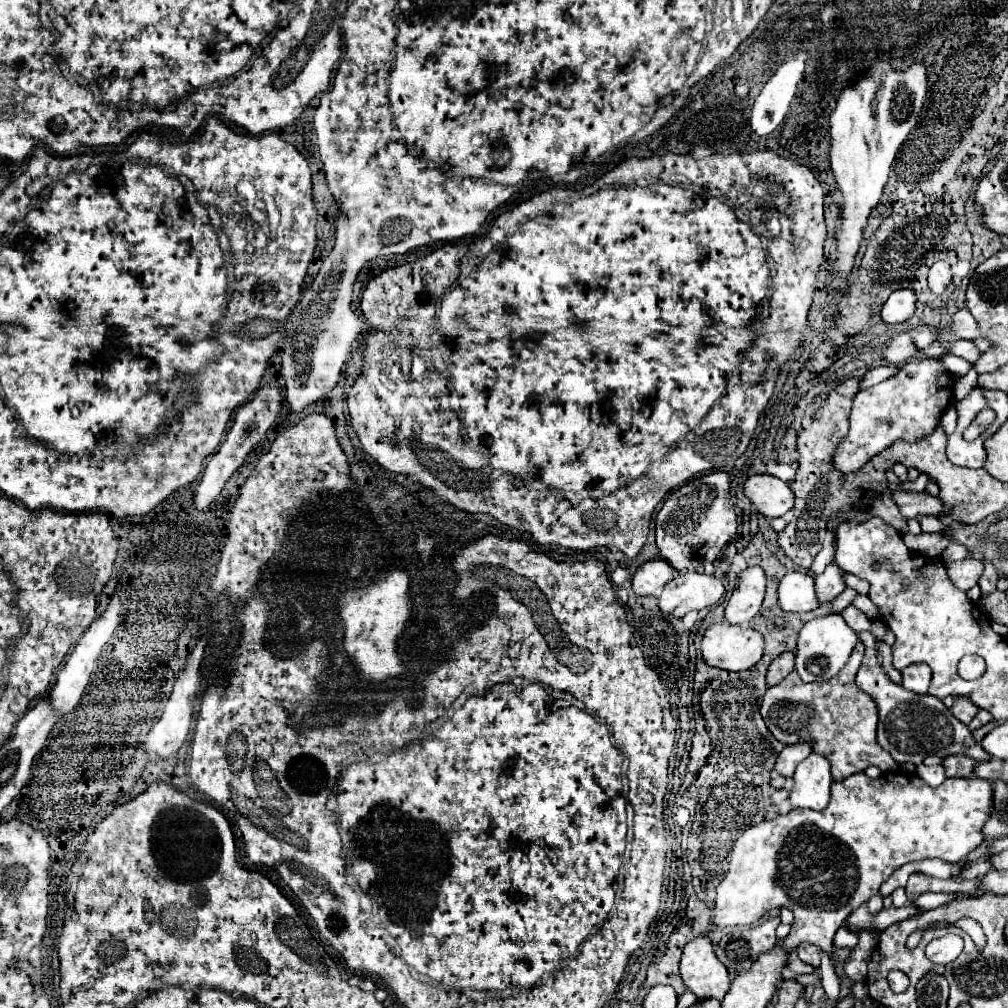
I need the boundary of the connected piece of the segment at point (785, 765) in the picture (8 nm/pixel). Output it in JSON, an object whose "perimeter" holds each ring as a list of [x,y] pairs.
{"perimeter":[[[797,743],[797,745],[785,745],[783,751],[777,757],[775,763],[775,771],[781,773],[783,777],[793,777],[795,767],[807,759],[811,755],[811,749],[807,747],[807,743]]]}

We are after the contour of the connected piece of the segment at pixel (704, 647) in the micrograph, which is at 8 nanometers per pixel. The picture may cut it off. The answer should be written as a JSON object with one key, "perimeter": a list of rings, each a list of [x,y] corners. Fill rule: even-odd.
{"perimeter":[[[717,623],[711,625],[701,641],[701,655],[709,667],[725,671],[745,671],[759,663],[763,655],[763,635],[755,629]]]}

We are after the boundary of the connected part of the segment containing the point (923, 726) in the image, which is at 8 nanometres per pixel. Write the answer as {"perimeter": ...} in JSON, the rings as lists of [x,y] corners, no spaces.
{"perimeter":[[[869,631],[859,633],[859,641],[865,645],[865,655],[861,661],[861,667],[857,671],[857,685],[867,691],[877,707],[879,707],[879,727],[877,727],[877,743],[891,753],[891,757],[903,765],[913,763],[919,765],[923,757],[927,755],[967,755],[975,761],[987,761],[991,759],[983,747],[971,737],[971,731],[967,725],[963,725],[959,719],[951,715],[951,711],[943,705],[941,699],[933,695],[917,695],[913,691],[903,689],[901,685],[895,685],[881,669],[877,659],[877,639]]]}

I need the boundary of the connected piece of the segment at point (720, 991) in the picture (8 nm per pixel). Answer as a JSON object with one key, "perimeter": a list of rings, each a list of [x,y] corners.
{"perimeter":[[[695,937],[685,945],[681,977],[699,999],[723,999],[731,981],[725,965],[717,959],[709,937]]]}

